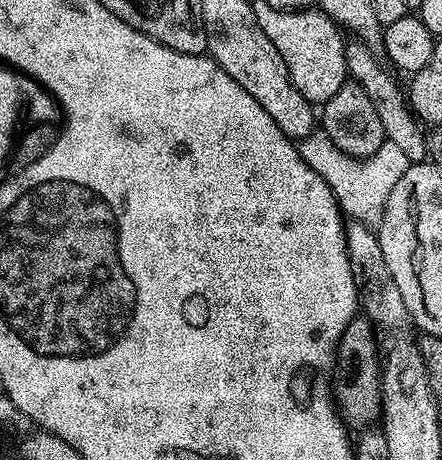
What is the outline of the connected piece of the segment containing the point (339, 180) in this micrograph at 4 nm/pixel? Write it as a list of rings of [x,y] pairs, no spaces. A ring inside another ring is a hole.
[[[315,130],[307,134],[298,144],[298,152],[328,182],[332,194],[338,199],[338,206],[351,221],[359,224],[367,224],[372,230],[377,229],[384,218],[384,210],[388,202],[388,194],[392,194],[392,186],[400,182],[404,170],[408,170],[412,163],[404,158],[404,153],[392,143],[384,143],[376,154],[372,154],[367,160],[358,160],[355,156],[349,156],[340,151],[321,130]]]

